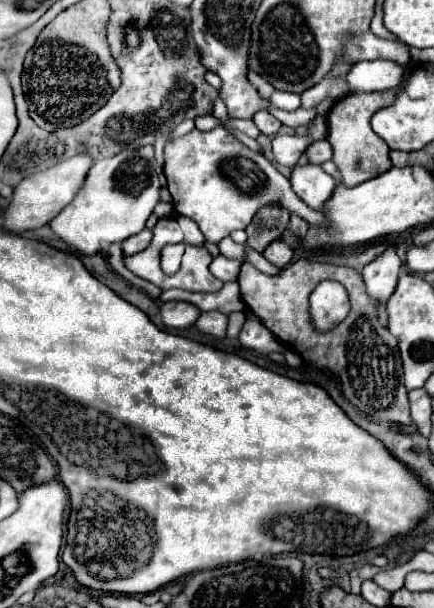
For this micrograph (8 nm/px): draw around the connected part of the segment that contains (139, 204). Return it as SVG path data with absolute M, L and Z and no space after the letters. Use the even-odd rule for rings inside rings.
M153 145L123 149L121 153L99 159L91 167L85 187L49 225L75 253L95 255L115 241L125 241L145 229L145 221L153 213L159 199L161 181L155 171Z

